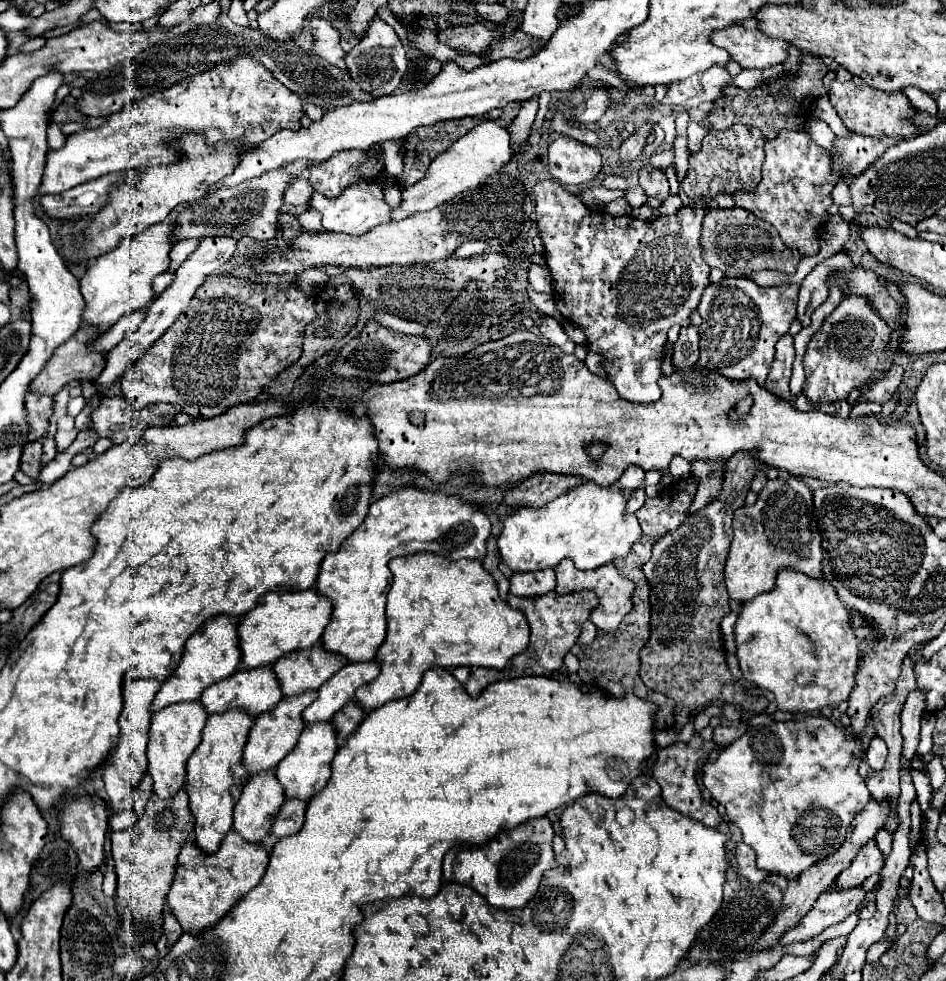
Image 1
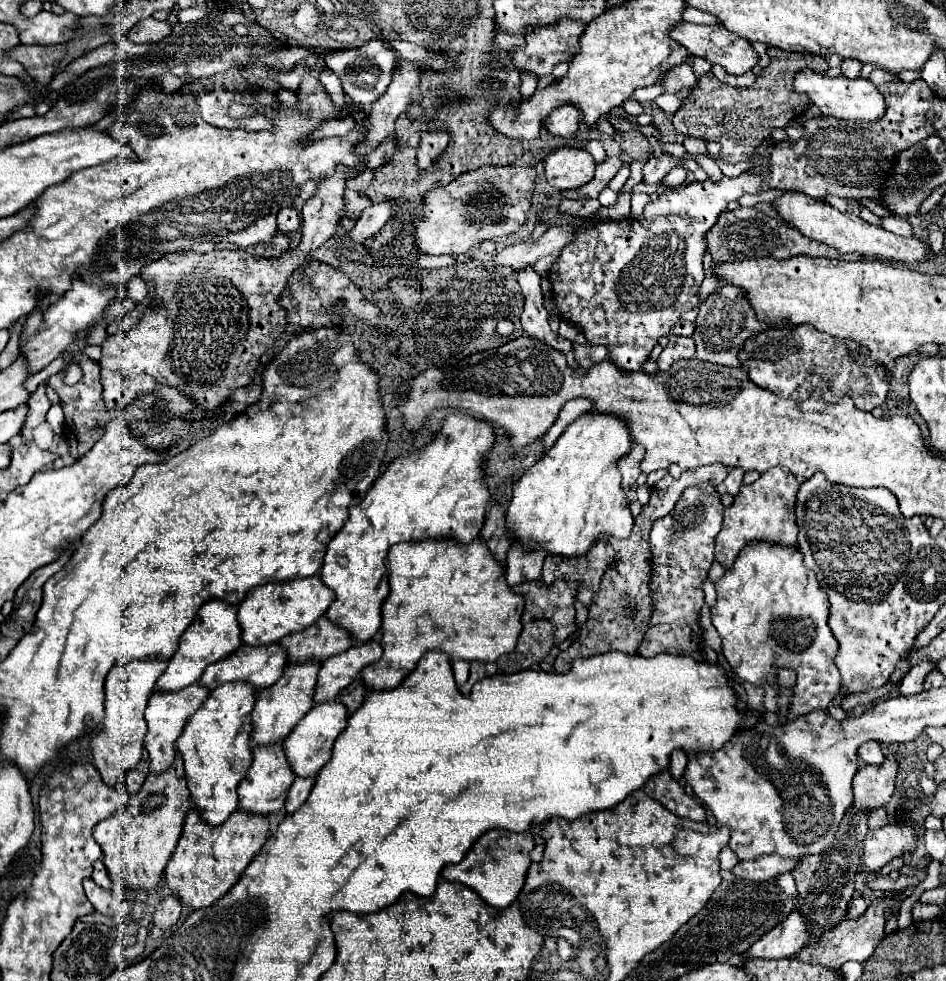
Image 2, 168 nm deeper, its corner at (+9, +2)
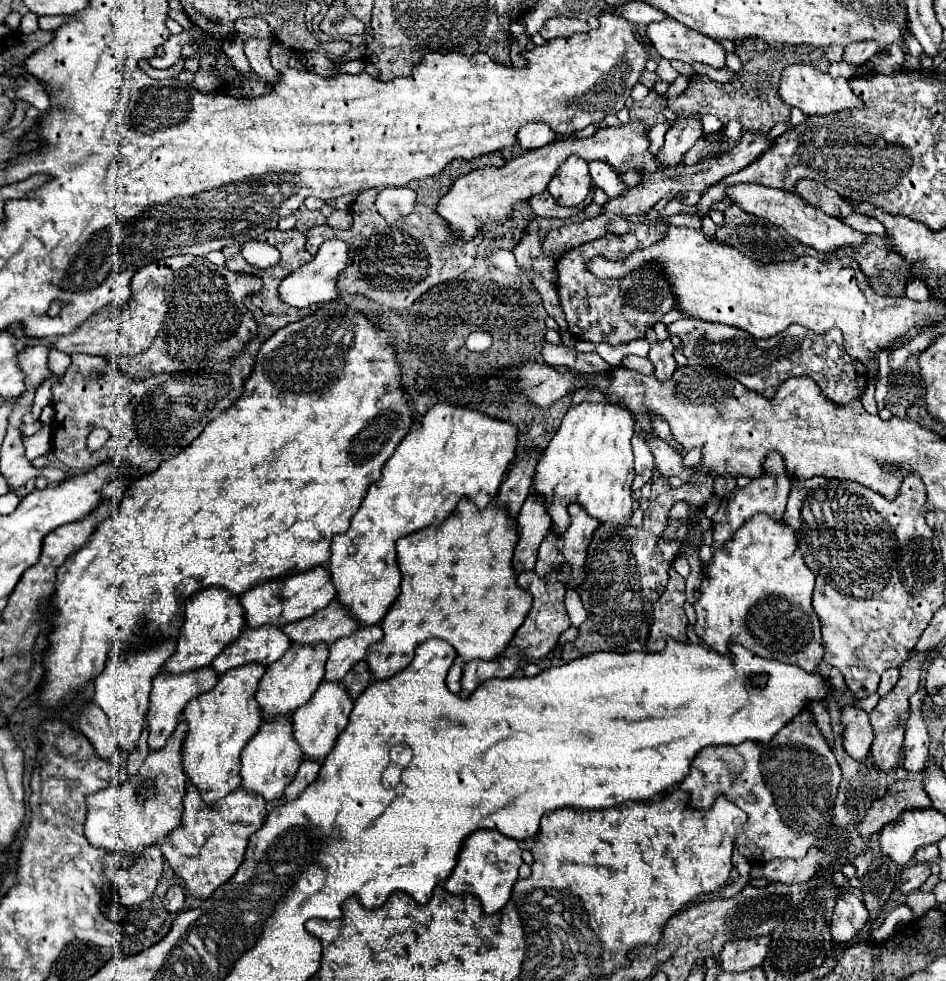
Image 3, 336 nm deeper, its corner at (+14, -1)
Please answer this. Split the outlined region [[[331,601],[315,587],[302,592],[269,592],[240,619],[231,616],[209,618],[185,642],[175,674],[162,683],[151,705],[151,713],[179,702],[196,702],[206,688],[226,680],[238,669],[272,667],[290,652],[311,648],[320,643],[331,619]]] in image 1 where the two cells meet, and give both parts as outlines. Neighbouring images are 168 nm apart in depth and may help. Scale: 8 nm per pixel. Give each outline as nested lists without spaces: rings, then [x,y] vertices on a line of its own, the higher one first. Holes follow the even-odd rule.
[[[315,587],[302,592],[269,592],[238,619],[236,633],[240,650],[240,669],[272,667],[290,652],[311,648],[320,643],[323,631],[331,619],[331,601],[321,596]]]
[[[231,616],[209,618],[185,642],[184,652],[175,674],[162,683],[151,705],[151,713],[159,712],[166,706],[179,702],[196,702],[206,688],[221,680],[226,680],[240,669],[240,650],[236,627],[238,619]]]

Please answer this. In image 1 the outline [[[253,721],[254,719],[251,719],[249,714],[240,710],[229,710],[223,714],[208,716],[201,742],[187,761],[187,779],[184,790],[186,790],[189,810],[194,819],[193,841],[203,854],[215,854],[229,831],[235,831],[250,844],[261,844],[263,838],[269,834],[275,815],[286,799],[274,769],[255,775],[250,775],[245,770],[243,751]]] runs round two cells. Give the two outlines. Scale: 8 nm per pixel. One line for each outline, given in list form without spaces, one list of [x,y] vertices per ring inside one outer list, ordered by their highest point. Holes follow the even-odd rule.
[[[240,710],[208,716],[199,746],[186,764],[187,779],[184,790],[194,819],[194,844],[203,854],[215,854],[225,835],[232,831],[233,810],[250,780],[244,767],[243,751],[254,719]]]
[[[274,769],[250,775],[233,810],[232,831],[250,844],[261,844],[285,799]]]

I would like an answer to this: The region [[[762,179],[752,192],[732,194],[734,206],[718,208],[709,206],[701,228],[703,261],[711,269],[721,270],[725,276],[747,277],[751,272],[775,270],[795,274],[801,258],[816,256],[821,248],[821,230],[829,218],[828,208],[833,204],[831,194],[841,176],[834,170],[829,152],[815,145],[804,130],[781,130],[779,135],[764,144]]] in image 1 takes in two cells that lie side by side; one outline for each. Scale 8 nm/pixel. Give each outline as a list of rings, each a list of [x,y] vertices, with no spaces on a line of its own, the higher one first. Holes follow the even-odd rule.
[[[781,130],[779,135],[764,144],[764,161],[762,179],[752,192],[735,192],[732,194],[734,205],[743,208],[765,222],[769,222],[778,230],[785,246],[798,250],[801,258],[816,256],[821,248],[821,230],[829,218],[828,208],[833,204],[831,194],[841,176],[834,170],[833,159],[829,152],[815,145],[811,136],[804,130]]]
[[[711,205],[707,208],[702,222],[700,245],[707,266],[721,270],[729,277],[747,277],[751,272],[765,269],[795,274],[797,264],[801,261],[798,250],[785,246],[772,224],[736,205],[726,208]]]

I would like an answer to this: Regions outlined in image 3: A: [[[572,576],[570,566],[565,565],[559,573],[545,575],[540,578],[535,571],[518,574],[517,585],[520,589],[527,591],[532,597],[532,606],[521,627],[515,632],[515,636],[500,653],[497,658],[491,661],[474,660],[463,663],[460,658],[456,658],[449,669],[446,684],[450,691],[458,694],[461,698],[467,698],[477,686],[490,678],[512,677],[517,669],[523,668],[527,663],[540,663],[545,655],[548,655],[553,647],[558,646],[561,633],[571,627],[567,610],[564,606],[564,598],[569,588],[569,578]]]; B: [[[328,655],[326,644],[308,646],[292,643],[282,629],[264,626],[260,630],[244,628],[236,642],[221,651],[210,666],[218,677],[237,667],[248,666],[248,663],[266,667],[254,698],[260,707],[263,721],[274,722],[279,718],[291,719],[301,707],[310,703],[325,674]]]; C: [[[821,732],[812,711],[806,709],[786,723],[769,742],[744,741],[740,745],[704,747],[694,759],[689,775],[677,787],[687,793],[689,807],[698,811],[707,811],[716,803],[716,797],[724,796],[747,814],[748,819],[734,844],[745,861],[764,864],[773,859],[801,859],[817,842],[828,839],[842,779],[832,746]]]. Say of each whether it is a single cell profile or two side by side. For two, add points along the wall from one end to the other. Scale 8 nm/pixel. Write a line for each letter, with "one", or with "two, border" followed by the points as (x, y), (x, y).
A: two, border (463, 663), (461, 665), (462, 674), (458, 694)
B: two, border (291, 642), (286, 651), (266, 668)
C: one

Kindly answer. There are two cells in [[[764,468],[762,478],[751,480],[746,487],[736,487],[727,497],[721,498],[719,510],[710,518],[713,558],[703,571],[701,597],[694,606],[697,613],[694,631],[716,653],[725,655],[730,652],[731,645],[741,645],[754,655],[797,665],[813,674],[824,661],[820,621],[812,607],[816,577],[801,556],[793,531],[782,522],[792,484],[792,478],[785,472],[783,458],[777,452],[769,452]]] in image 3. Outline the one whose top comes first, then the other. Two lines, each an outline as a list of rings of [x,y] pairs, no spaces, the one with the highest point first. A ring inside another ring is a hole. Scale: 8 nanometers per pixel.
[[[777,452],[768,453],[764,468],[765,475],[762,478],[751,480],[746,487],[736,487],[727,497],[721,498],[719,510],[710,518],[713,530],[713,542],[711,543],[713,553],[723,549],[729,539],[733,538],[733,534],[757,514],[766,515],[768,518],[774,519],[774,522],[782,522],[792,478],[789,478],[785,472],[783,458]]]
[[[757,514],[733,534],[733,538],[729,539],[723,549],[712,554],[712,563],[703,571],[704,577],[700,585],[701,597],[699,597],[699,601],[697,601],[694,606],[697,613],[694,631],[699,639],[704,641],[704,643],[709,646],[708,648],[713,649],[713,651],[716,651],[716,653],[719,654],[728,654],[731,645],[736,644],[746,647],[749,651],[752,651],[754,655],[759,655],[765,659],[797,665],[797,667],[800,667],[808,674],[817,673],[819,663],[824,661],[824,646],[820,630],[820,621],[812,607],[812,596],[813,590],[815,589],[816,577],[813,575],[811,569],[807,567],[805,560],[801,556],[797,539],[795,538],[793,531],[790,530],[790,527],[785,525],[784,522],[774,522],[774,519],[770,519],[766,515]]]

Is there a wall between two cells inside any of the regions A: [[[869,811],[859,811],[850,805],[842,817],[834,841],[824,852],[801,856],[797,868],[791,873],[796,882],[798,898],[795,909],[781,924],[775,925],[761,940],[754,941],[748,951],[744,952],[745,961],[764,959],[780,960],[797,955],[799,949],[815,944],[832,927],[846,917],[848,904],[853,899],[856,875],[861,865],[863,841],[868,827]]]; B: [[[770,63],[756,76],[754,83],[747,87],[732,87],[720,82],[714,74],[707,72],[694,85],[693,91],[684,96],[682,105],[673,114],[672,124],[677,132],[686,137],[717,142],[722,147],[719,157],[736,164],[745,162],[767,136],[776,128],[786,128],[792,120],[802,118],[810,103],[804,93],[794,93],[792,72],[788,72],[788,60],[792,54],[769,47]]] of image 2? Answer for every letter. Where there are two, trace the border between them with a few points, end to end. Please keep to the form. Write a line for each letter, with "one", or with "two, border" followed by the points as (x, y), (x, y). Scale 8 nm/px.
A: two, border (795, 909), (805, 921), (808, 929), (808, 938), (803, 943), (803, 946)
B: one

